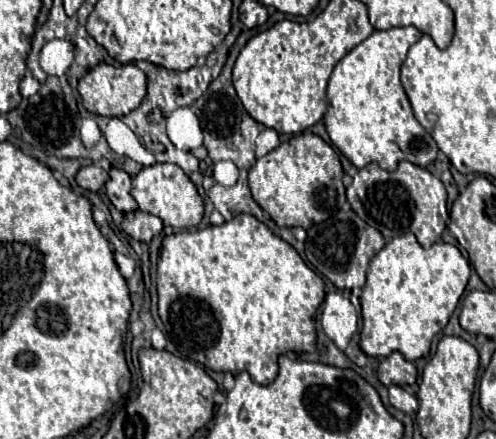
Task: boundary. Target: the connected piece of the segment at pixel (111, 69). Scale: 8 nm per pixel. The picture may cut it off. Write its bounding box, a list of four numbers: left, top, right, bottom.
[79,64,145,118]

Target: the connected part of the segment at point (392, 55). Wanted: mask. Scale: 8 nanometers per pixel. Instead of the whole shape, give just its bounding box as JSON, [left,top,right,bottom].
[323,26,439,172]

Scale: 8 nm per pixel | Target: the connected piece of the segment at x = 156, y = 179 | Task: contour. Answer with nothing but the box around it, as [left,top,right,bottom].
[131,164,203,228]

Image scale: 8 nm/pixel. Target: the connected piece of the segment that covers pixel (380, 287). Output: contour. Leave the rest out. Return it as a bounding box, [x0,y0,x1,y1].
[359,232,472,362]

